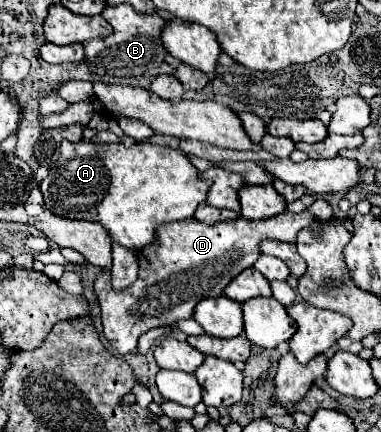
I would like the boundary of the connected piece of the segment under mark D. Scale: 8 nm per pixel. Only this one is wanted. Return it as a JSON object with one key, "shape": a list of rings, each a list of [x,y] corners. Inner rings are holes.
{"shape":[[[281,213],[271,219],[219,221],[205,225],[195,217],[163,223],[157,227],[155,241],[137,251],[139,277],[129,287],[117,291],[111,285],[111,269],[101,269],[95,279],[103,335],[121,355],[137,347],[137,339],[149,329],[175,325],[179,319],[193,317],[193,309],[201,299],[219,297],[223,287],[243,269],[251,267],[259,257],[259,243],[266,239],[295,243],[303,227],[313,225],[311,213]]]}

